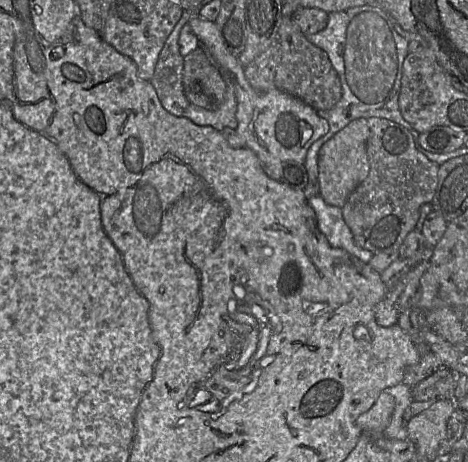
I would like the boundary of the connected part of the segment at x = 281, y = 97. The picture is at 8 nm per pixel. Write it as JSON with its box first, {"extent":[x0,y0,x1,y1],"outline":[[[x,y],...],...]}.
{"extent":[188,16,329,165],"outline":[[[195,16],[188,24],[200,43],[207,46],[220,68],[227,70],[234,78],[238,121],[236,131],[245,141],[246,147],[258,156],[263,165],[285,161],[304,164],[310,146],[329,131],[327,120],[320,117],[311,106],[278,88],[265,93],[256,91],[246,79],[245,67],[225,45],[215,21]]]}

